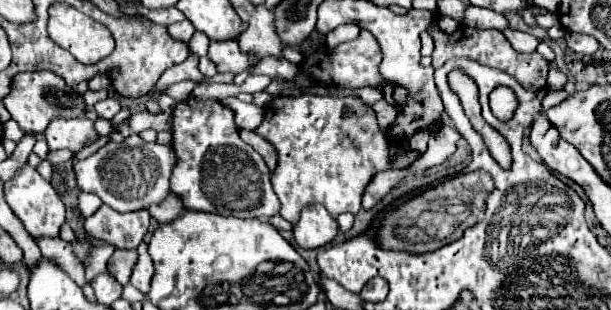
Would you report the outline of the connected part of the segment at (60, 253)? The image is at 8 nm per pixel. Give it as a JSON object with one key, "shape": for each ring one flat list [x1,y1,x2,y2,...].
{"shape":[[43,239,43,243,37,243,41,249,41,255,49,261,53,261,55,265,59,265,59,269,63,269,79,287,83,287,85,281,85,269,81,265,81,261,77,259,77,255,73,253,71,243,63,241,63,239]]}

